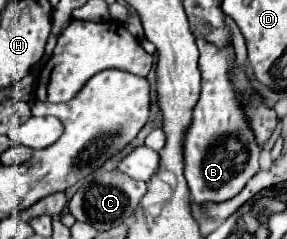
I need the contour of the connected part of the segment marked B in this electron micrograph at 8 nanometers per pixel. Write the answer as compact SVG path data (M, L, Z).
M198 39L196 45L200 51L198 67L202 71L202 93L192 111L192 125L184 141L184 175L192 201L196 205L204 205L228 201L244 189L248 179L258 173L260 147L242 115L242 107L236 101L236 93L228 77L230 67L234 65L234 49L218 49L202 39Z

